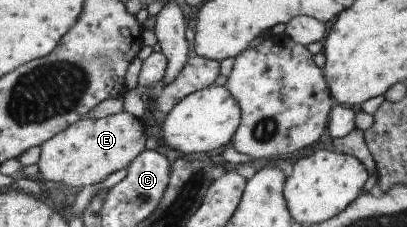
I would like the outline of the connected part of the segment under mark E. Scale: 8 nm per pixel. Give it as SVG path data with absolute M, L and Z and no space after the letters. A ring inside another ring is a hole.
M122 110L105 118L84 118L41 145L37 164L41 175L48 181L59 181L70 187L98 185L112 173L128 167L148 149L146 138L144 123L128 111Z

